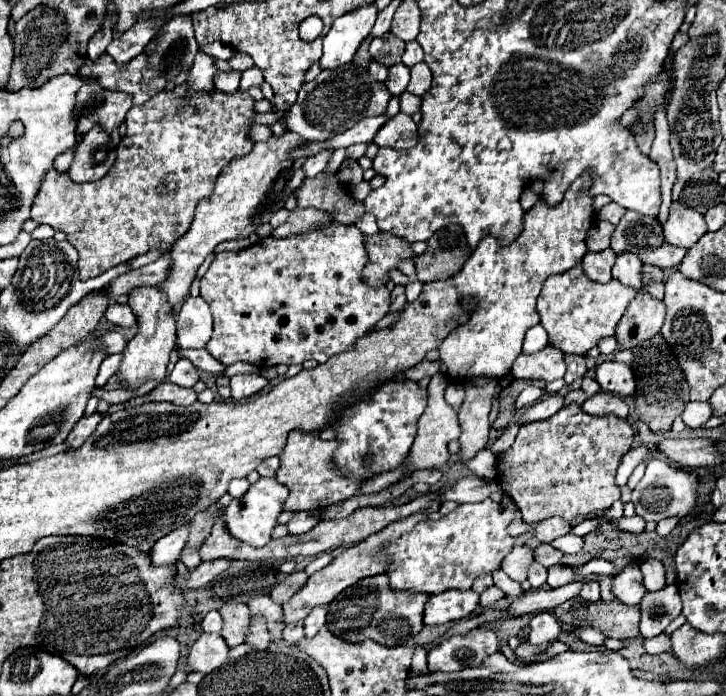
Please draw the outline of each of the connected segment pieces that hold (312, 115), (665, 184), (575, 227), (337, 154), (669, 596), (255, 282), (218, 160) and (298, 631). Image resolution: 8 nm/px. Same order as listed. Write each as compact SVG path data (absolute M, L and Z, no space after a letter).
M346 64L338 70L322 70L312 82L306 82L300 88L298 100L284 118L288 130L298 134L302 140L326 140L332 134L352 128L362 118L380 116L386 110L390 98L392 96L388 94L388 88L376 82L366 68Z
M664 106L656 112L654 128L656 128L656 138L654 138L654 144L652 144L652 150L648 156L658 164L660 174L662 174L662 206L660 206L656 220L660 226L664 226L664 222L668 220L670 204L672 204L670 192L676 182L676 166L674 166L674 158L672 158L672 148L668 144L668 122L666 122Z
M586 170L572 182L562 202L548 206L540 198L522 220L522 232L512 244L502 246L498 238L484 236L462 270L452 276L460 296L476 300L476 308L468 322L458 326L440 344L440 374L450 382L464 384L472 378L504 378L512 362L522 352L522 340L528 328L540 322L536 298L548 276L560 274L582 262L586 250L586 234L594 224L594 196L590 196L592 170Z
M334 150L334 152L332 152L332 156L330 156L330 160L328 160L328 166L326 166L328 176L334 176L334 174L336 174L336 170L340 168L340 164L342 164L344 158L346 158L346 156L344 156L344 150Z
M668 584L658 592L646 592L640 602L640 608L640 634L644 638L662 634L664 628L682 612L678 588L674 584Z
M332 222L328 226L324 226L322 230L310 230L306 234L300 236L288 236L288 238L262 238L256 244L240 250L240 252L220 252L216 254L216 258L212 260L208 272L204 274L204 278L200 280L200 296L208 302L212 316L214 316L214 334L206 346L206 350L220 360L224 366L234 364L234 362L250 362L256 364L260 368L268 368L268 366L292 366L292 364L302 364L304 360L316 360L316 362L326 362L328 358L332 358L334 354L340 352L348 352L354 348L356 340L366 336L368 332L374 330L374 326L378 324L378 320L382 320L388 312L390 312L390 290L386 286L368 286L362 278L362 270L368 264L368 252L364 246L364 234L352 224L352 226L344 226L340 222Z
M160 92L144 102L144 106L132 106L126 114L126 136L116 150L112 170L104 178L90 184L76 184L68 174L50 170L32 204L32 220L66 232L68 242L78 250L78 272L82 280L94 278L152 248L170 250L170 246L188 230L196 204L212 194L220 170L228 166L230 160L252 150L254 140L250 138L250 130L254 116L254 98L248 92L198 94L188 102L172 92Z
M286 624L284 628L284 642L286 646L296 646L296 642L300 642L304 638L304 630L302 630L302 624Z

